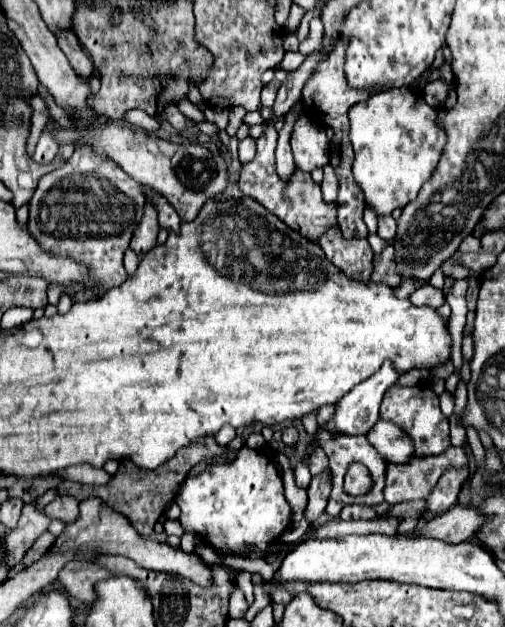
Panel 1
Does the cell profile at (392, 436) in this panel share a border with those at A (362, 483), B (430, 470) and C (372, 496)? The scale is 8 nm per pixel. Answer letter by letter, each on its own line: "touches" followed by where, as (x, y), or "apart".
A: apart
B: touches (400, 462)
C: touches (375, 449)

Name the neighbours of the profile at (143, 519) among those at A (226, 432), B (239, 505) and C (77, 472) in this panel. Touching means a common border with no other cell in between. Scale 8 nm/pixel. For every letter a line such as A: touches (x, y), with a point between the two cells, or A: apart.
A: touches (217, 442)
B: touches (178, 491)
C: touches (98, 484)

